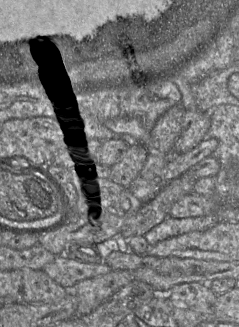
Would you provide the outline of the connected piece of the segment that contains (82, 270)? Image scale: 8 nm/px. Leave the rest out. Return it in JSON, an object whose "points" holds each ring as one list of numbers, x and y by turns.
{"points":[[66,253,59,254,43,271,55,282,71,290,78,282,109,272,106,262,88,263]]}

